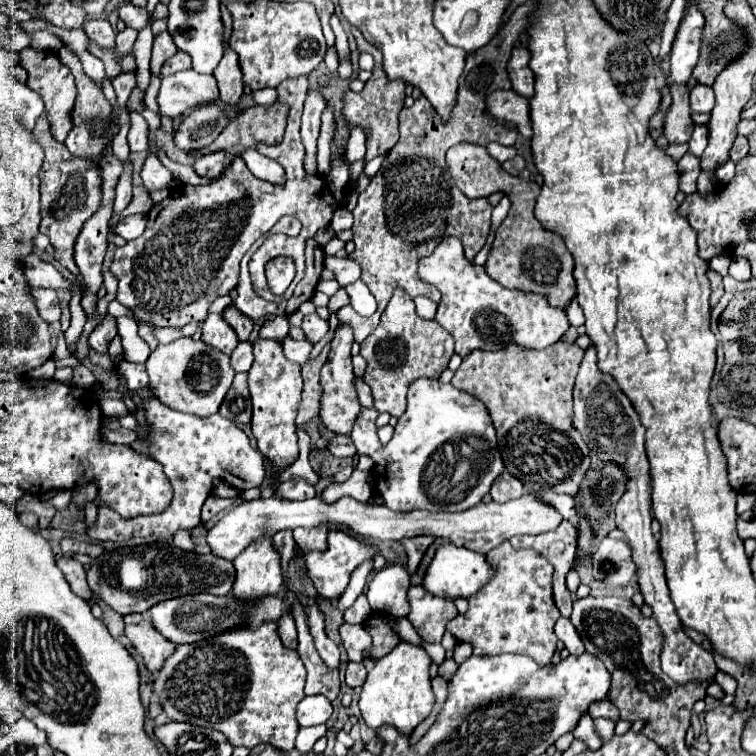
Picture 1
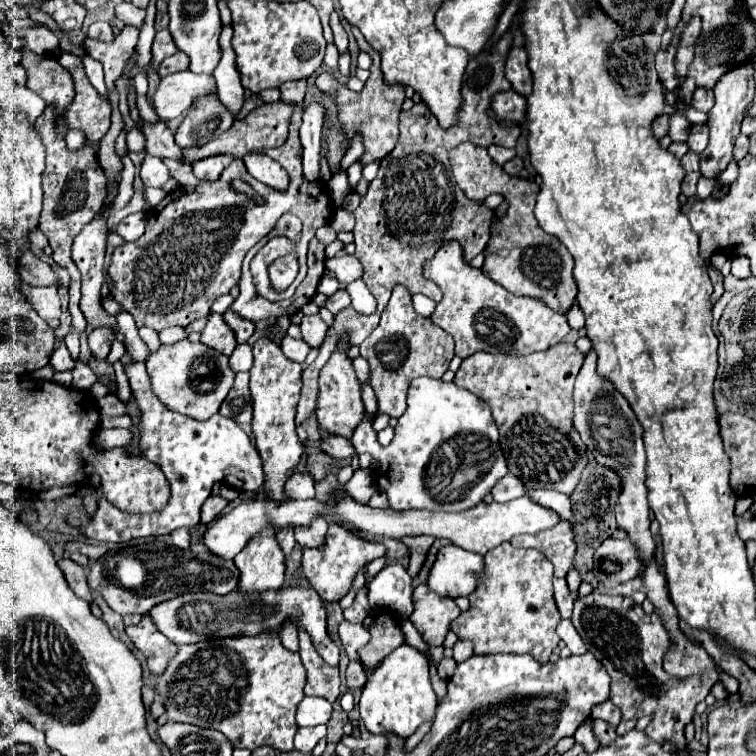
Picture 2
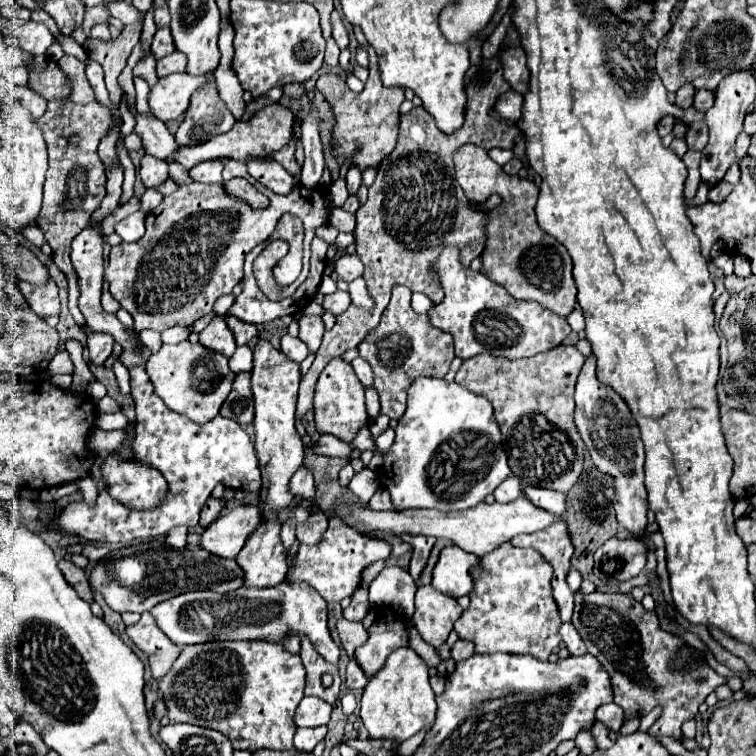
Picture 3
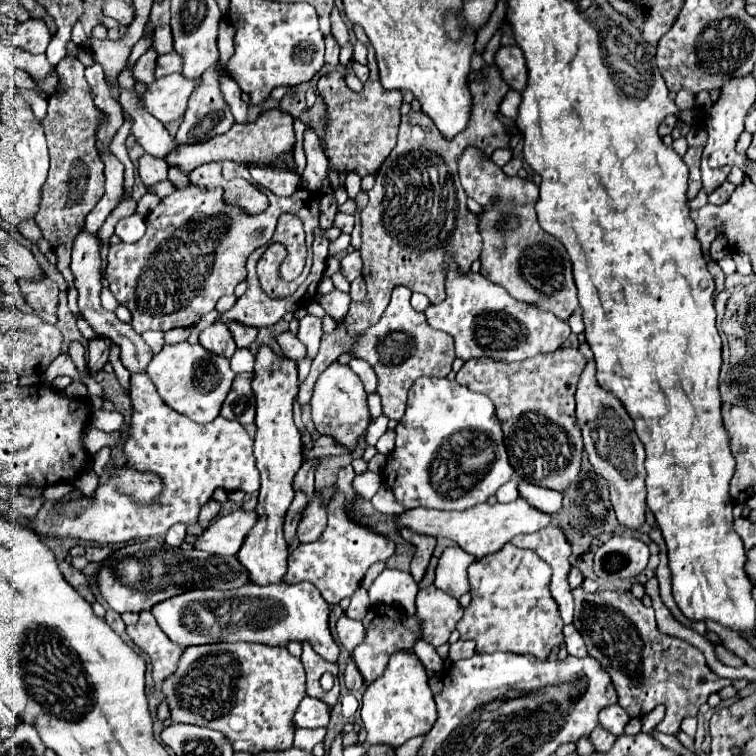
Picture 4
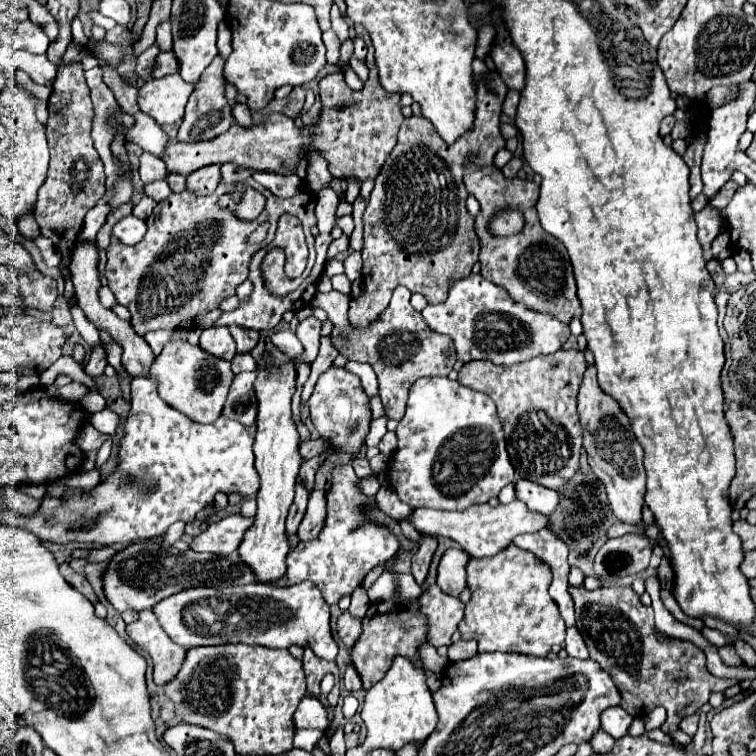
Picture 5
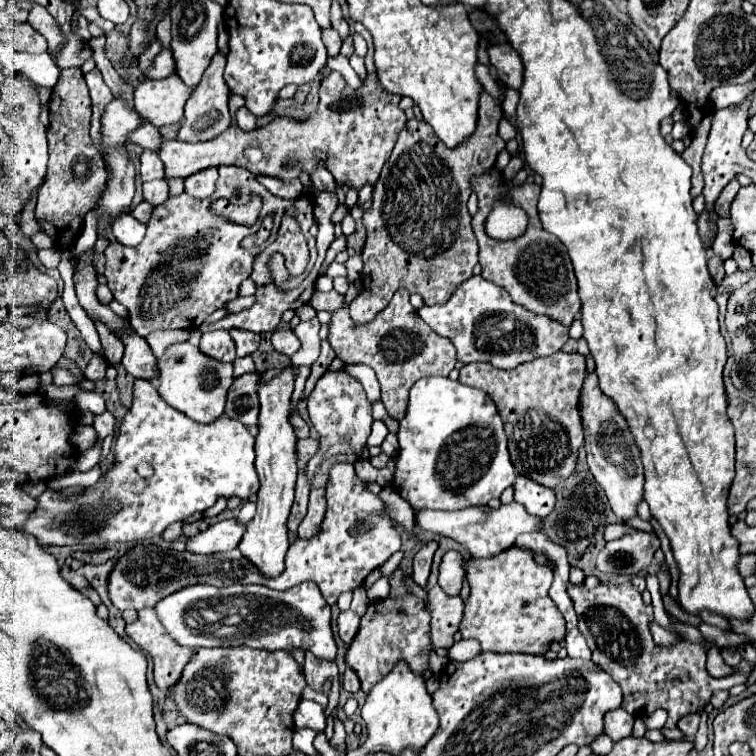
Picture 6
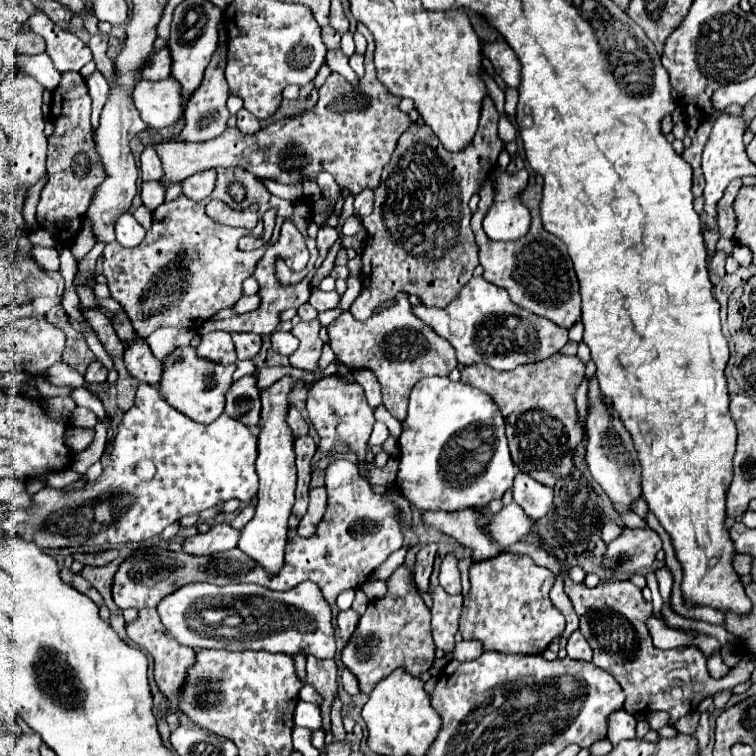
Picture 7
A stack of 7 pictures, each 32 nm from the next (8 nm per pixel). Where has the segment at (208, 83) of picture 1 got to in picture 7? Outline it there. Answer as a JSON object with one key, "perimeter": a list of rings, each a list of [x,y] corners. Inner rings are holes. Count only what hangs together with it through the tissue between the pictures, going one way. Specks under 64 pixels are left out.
{"perimeter":[[[174,78],[156,82],[140,80],[132,92],[132,98],[142,120],[156,130],[172,126],[182,118],[184,90]]]}

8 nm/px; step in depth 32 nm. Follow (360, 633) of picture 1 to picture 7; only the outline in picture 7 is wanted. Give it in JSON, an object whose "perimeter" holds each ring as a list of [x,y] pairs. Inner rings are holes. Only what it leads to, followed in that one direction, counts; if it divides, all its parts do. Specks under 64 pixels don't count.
{"perimeter":[[[350,608],[350,610],[344,610],[344,612],[340,612],[338,614],[338,628],[340,628],[340,636],[342,636],[342,640],[344,642],[348,642],[350,640],[350,636],[354,634],[354,630],[356,630],[356,626],[358,626],[358,620],[360,620],[360,616]]]}

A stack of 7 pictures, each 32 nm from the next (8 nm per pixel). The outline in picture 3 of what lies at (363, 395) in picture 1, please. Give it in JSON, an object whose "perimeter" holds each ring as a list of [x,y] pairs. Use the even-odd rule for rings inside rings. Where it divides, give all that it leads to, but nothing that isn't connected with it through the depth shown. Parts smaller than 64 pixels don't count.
{"perimeter":[[[366,388],[366,408],[368,408],[370,418],[376,418],[380,414],[380,402],[374,388]]]}

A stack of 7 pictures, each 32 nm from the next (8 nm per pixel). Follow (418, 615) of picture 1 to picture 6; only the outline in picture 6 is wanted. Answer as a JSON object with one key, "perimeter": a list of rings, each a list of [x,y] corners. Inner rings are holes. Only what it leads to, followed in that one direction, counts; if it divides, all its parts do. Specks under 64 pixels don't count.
{"perimeter":[[[434,586],[430,588],[428,592],[428,598],[424,600],[424,606],[428,610],[428,614],[432,616],[432,622],[430,622],[430,638],[432,638],[432,644],[434,648],[450,648],[454,644],[454,634],[458,630],[458,624],[462,620],[462,610],[464,610],[464,602],[460,596],[448,596],[440,586]]]}

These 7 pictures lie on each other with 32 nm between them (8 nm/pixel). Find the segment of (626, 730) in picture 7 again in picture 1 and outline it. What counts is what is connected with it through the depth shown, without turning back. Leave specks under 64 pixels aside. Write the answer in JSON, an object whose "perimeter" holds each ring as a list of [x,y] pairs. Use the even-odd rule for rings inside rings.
{"perimeter":[[[604,698],[604,700],[598,700],[598,702],[594,702],[594,704],[590,704],[590,708],[588,708],[588,712],[590,712],[590,716],[592,718],[598,718],[598,716],[604,716],[604,718],[612,718],[612,720],[618,720],[618,712],[616,712],[616,706],[608,700],[608,698]]]}

